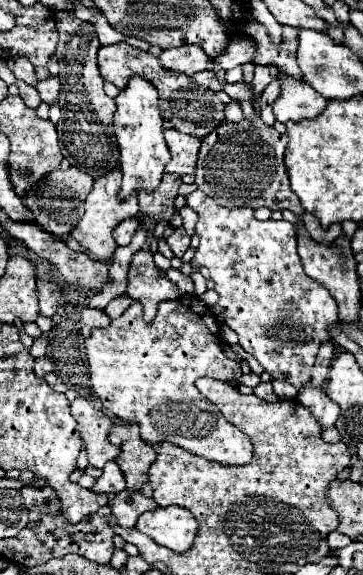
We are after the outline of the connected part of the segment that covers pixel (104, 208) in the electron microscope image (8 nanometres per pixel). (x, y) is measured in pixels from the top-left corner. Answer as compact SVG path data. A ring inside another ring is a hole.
M119 167L111 169L107 175L95 179L95 185L91 189L91 193L85 199L85 215L81 217L79 225L71 231L71 235L83 245L83 249L87 249L95 259L99 261L109 261L113 257L113 251L117 249L115 239L111 237L111 231L125 219L135 217L137 215L137 195L127 197L125 201L121 201L117 197L121 187L121 171Z

